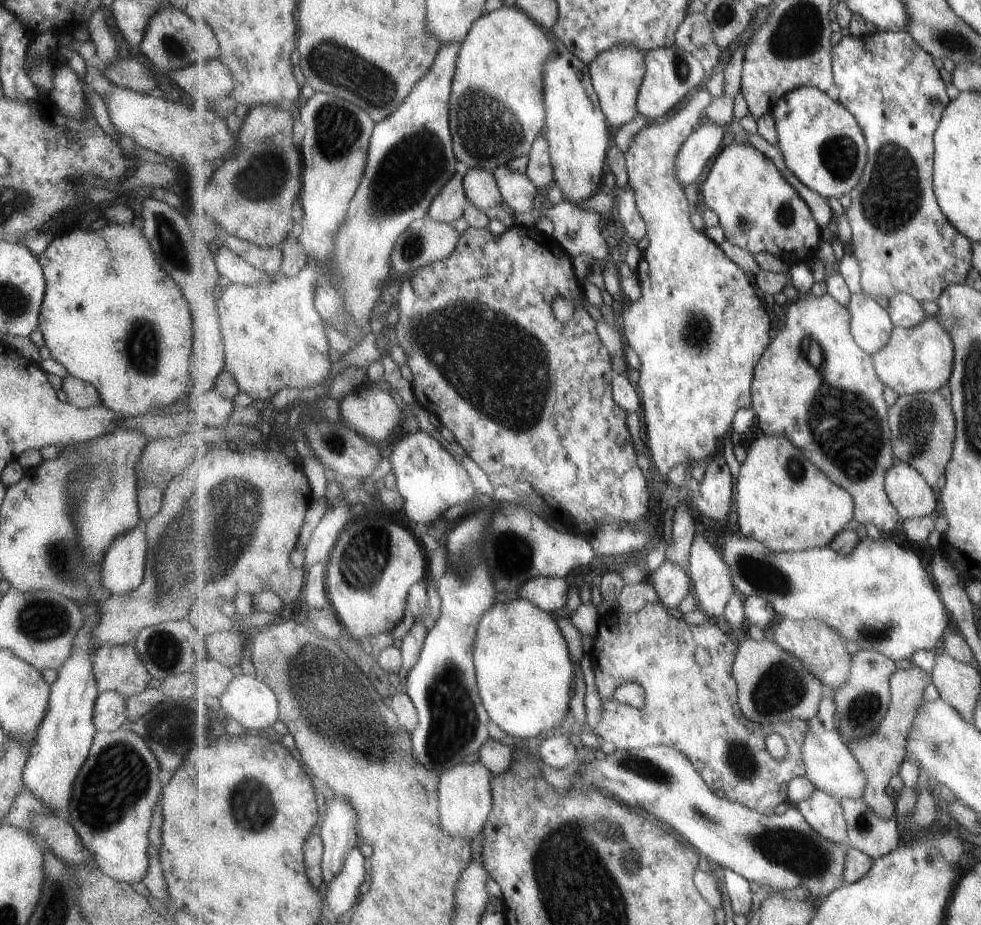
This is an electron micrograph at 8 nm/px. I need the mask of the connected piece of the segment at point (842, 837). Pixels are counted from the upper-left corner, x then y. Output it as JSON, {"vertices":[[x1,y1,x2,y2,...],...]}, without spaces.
{"vertices":[[816,788,812,797,799,803,797,808,819,834,833,842,849,846,844,807,833,795]]}

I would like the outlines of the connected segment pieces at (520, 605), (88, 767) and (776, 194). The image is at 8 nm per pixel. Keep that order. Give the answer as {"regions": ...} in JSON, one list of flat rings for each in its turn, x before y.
{"regions":[[[521,597,513,601,500,599,481,619,474,646,474,662,484,705,492,721,507,734,525,742,527,738,539,736,543,732,557,732,559,727,563,731,570,728,569,708,573,700,575,666,568,642,554,615,541,610,533,601]],[[127,725,114,731,96,731,87,758,73,781,68,820,100,871,120,883,131,885,139,882,147,872,147,847,151,845,147,840,147,830,151,822,151,808,161,794,159,782,164,782,164,778,156,756]],[[749,143,731,144,719,152,702,185,702,196,704,207,713,209,719,216,725,239,731,240,733,244,752,255,771,253,793,266,795,263,810,262,817,254,819,242,822,240,822,230,809,206,781,176,779,168,763,152]]]}

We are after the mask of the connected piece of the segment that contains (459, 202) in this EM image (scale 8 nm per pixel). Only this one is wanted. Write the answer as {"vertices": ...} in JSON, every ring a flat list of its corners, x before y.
{"vertices":[[456,174,433,201,429,216,444,223,454,223,464,216,469,203,464,177]]}

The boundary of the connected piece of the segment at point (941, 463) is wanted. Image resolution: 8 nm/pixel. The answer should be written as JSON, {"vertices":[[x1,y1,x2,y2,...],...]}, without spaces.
{"vertices":[[939,391,913,393,899,396,888,413,895,457,920,471,935,488,941,476,946,474,956,445,956,418,952,403,947,402]]}

